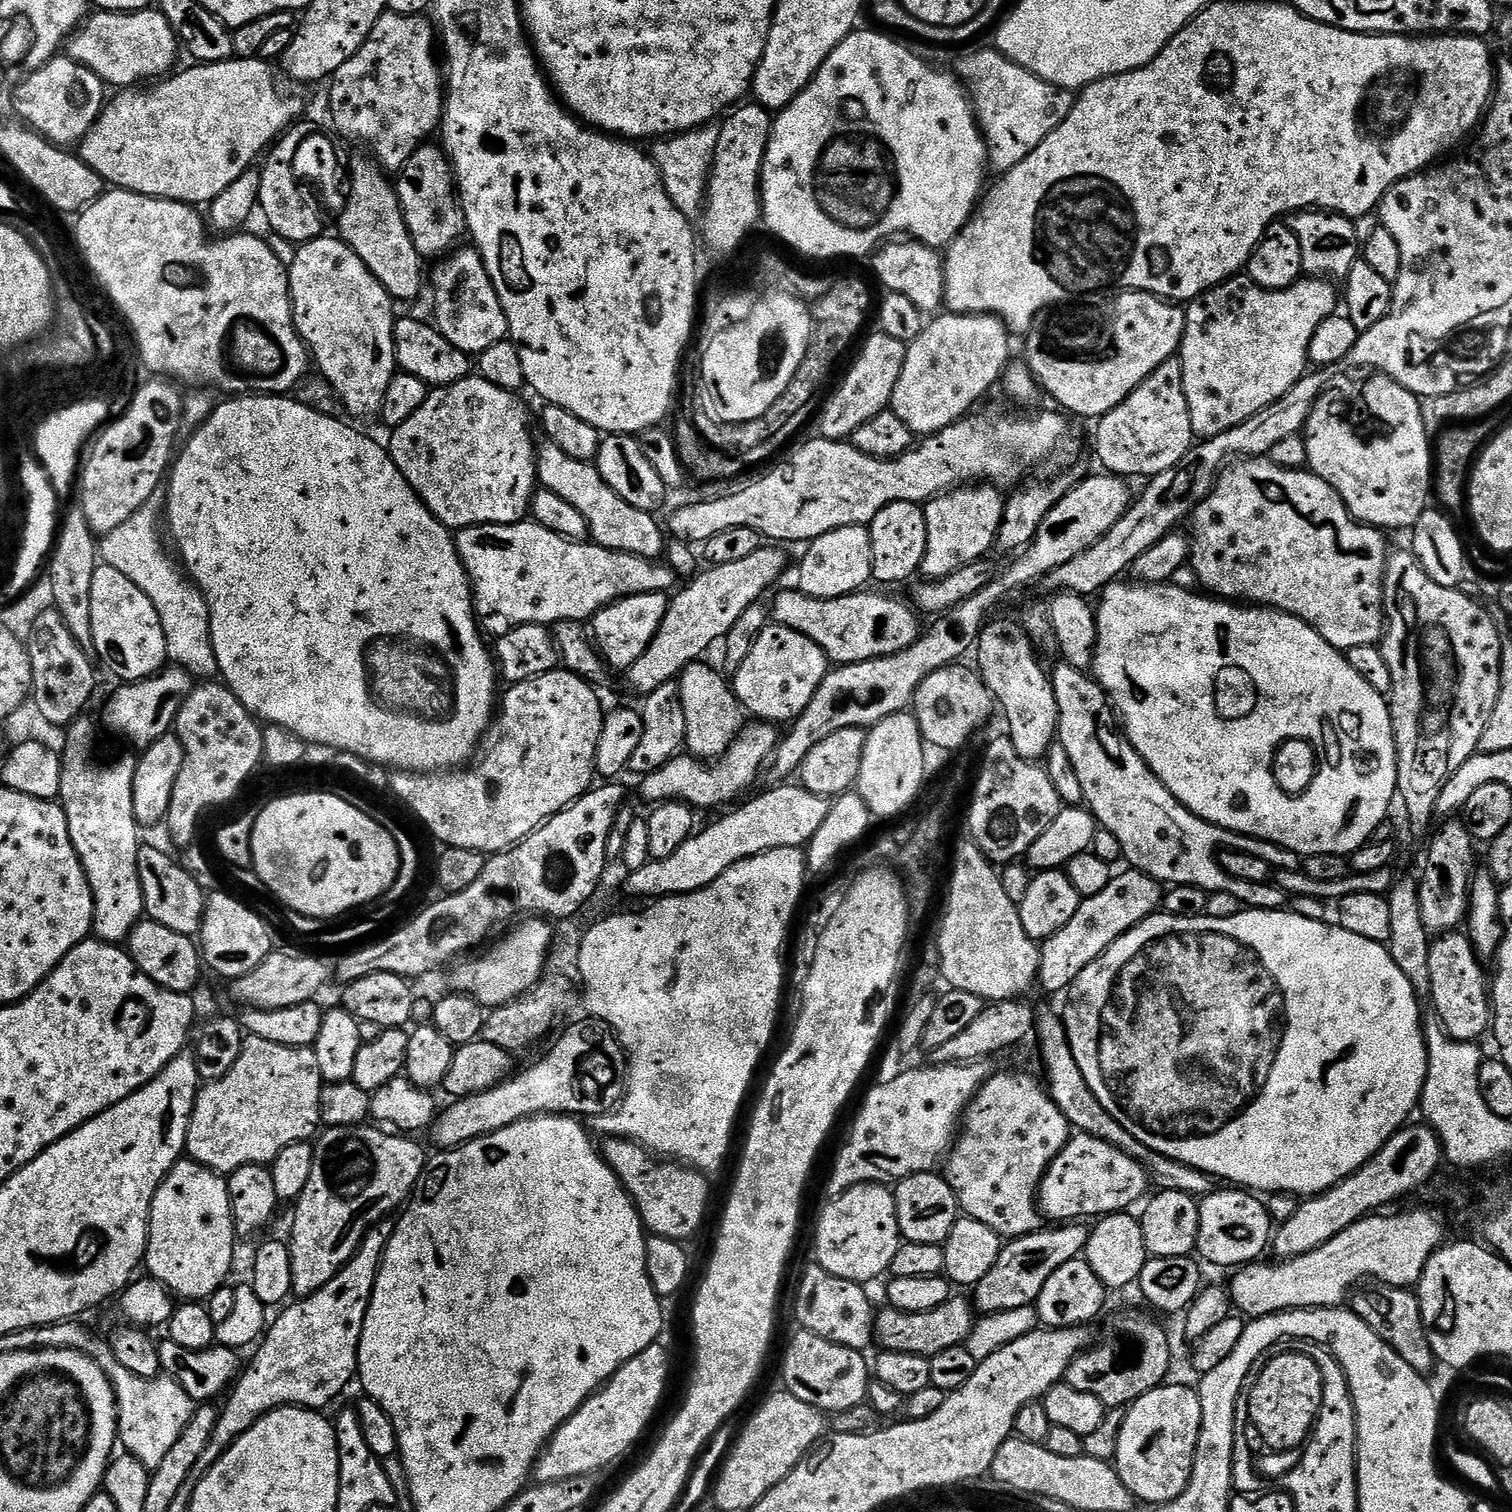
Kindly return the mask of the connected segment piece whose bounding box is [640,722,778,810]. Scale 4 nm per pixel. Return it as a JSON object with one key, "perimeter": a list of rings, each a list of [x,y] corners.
{"perimeter":[[[751,722],[745,723],[732,739],[732,743],[724,749],[722,755],[711,761],[705,762],[691,754],[677,754],[664,765],[663,768],[649,772],[643,777],[644,780],[640,784],[640,792],[649,800],[649,805],[655,806],[663,804],[669,800],[679,800],[681,804],[688,805],[693,810],[699,808],[720,808],[731,805],[733,802],[739,801],[745,795],[744,791],[751,786],[756,780],[756,775],[761,775],[762,769],[765,767],[766,761],[776,751],[778,743],[778,732],[776,732],[771,723],[768,722]]]}

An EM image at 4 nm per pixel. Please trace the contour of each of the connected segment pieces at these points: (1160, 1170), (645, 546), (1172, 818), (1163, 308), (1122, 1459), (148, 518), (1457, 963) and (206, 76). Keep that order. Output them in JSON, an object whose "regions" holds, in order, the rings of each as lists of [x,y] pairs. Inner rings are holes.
{"regions":[[[[1059,1015],[1039,1017],[1038,1036],[1040,1032],[1040,1056],[1044,1059],[1044,1068],[1048,1071],[1048,1080],[1046,1087],[1052,1095],[1053,1102],[1066,1114],[1068,1123],[1072,1125],[1077,1133],[1102,1138],[1102,1142],[1110,1142],[1118,1150],[1122,1150],[1126,1155],[1132,1156],[1139,1160],[1150,1173],[1150,1180],[1157,1189],[1165,1192],[1186,1192],[1190,1196],[1203,1198],[1213,1191],[1213,1177],[1208,1176],[1205,1172],[1198,1171],[1197,1168],[1191,1168],[1185,1164],[1179,1164],[1177,1160],[1171,1160],[1165,1156],[1160,1156],[1156,1152],[1151,1152],[1146,1145],[1138,1142],[1132,1137],[1123,1126],[1117,1122],[1094,1098],[1086,1078],[1082,1078],[1082,1070],[1078,1070],[1078,1062],[1072,1053],[1072,1047],[1068,1041],[1068,1030],[1064,1027],[1064,1021]],[[1157,1184],[1157,1185],[1156,1185]]],[[[544,442],[539,445],[536,454],[536,479],[543,491],[558,494],[562,502],[570,502],[570,506],[574,506],[574,510],[582,514],[591,543],[600,544],[615,552],[641,556],[653,562],[663,557],[660,555],[664,552],[666,536],[662,531],[661,521],[659,524],[653,513],[638,510],[638,506],[630,506],[630,502],[618,498],[618,494],[614,494],[614,490],[606,486],[595,463],[570,458],[568,454],[562,454],[558,446]]],[[[1060,662],[1057,663],[1056,669],[1051,669],[1050,679],[1052,682],[1052,689],[1054,690],[1054,698],[1058,702],[1058,714],[1060,715],[1060,727],[1058,729],[1058,743],[1062,746],[1066,746],[1066,754],[1070,754],[1070,762],[1074,762],[1074,771],[1078,774],[1078,782],[1082,782],[1082,794],[1084,795],[1084,804],[1086,805],[1089,812],[1092,813],[1096,818],[1096,823],[1099,825],[1103,831],[1114,834],[1114,838],[1118,838],[1120,843],[1120,850],[1123,859],[1129,860],[1131,867],[1137,872],[1144,872],[1148,876],[1153,876],[1155,880],[1161,882],[1167,882],[1169,885],[1175,886],[1178,884],[1193,884],[1199,888],[1203,888],[1205,892],[1211,894],[1213,892],[1229,892],[1240,900],[1243,905],[1250,908],[1263,908],[1264,911],[1279,911],[1283,909],[1288,902],[1287,893],[1284,893],[1275,885],[1272,884],[1258,884],[1250,882],[1242,882],[1241,880],[1236,880],[1232,876],[1226,875],[1223,868],[1220,866],[1220,861],[1218,859],[1218,850],[1231,850],[1234,852],[1245,852],[1246,854],[1254,854],[1258,858],[1262,858],[1267,864],[1271,865],[1273,868],[1281,871],[1297,871],[1301,865],[1301,857],[1297,855],[1294,851],[1288,851],[1285,848],[1280,848],[1276,844],[1271,844],[1265,840],[1255,840],[1253,836],[1242,836],[1239,832],[1227,832],[1224,828],[1216,828],[1213,824],[1208,824],[1204,820],[1200,820],[1197,816],[1192,815],[1190,810],[1186,810],[1180,805],[1180,803],[1174,798],[1174,794],[1170,794],[1170,790],[1166,790],[1166,786],[1162,786],[1162,782],[1157,776],[1148,769],[1148,764],[1145,760],[1139,756],[1134,750],[1134,746],[1128,737],[1124,735],[1123,731],[1118,727],[1118,716],[1114,711],[1113,705],[1108,699],[1107,692],[1100,687],[1099,683],[1085,669],[1075,668],[1069,664]]],[[[1124,290],[1117,296],[1120,297],[1112,300],[1110,307],[1116,312],[1116,340],[1120,340],[1120,356],[1116,356],[1112,364],[1102,364],[1099,358],[1093,365],[1064,365],[1047,357],[1038,360],[1038,352],[1030,350],[1027,339],[1023,341],[1023,363],[1028,365],[1037,385],[1043,391],[1045,388],[1061,404],[1059,407],[1065,413],[1073,412],[1076,416],[1093,418],[1106,415],[1117,408],[1151,372],[1158,370],[1162,362],[1173,359],[1180,351],[1180,343],[1184,337],[1183,307],[1149,292]],[[1096,372],[1100,377],[1095,376]]],[[[1165,1382],[1142,1394],[1124,1413],[1114,1467],[1137,1501],[1169,1504],[1186,1490],[1202,1426],[1202,1402],[1195,1387]]],[[[163,495],[151,496],[122,526],[103,533],[98,540],[98,560],[121,574],[126,574],[158,610],[162,630],[166,634],[168,660],[175,667],[184,669],[193,678],[212,678],[217,675],[212,631],[210,630],[210,610],[206,598],[186,575],[183,567],[175,559],[168,557],[164,549],[162,532],[162,509],[166,500]]],[[[1463,931],[1437,935],[1430,946],[1430,999],[1440,1015],[1439,1023],[1452,1040],[1479,1041],[1494,1020],[1490,1003],[1490,980],[1484,977],[1485,965],[1476,955],[1476,945]]],[[[233,58],[223,60],[217,64],[197,63],[196,68],[188,68],[185,72],[177,71],[175,74],[169,75],[167,78],[161,79],[157,88],[148,88],[145,92],[136,92],[140,90],[120,90],[115,93],[116,97],[109,99],[104,105],[104,109],[100,112],[100,117],[94,122],[94,126],[85,135],[84,139],[78,145],[78,155],[81,160],[86,162],[86,166],[90,166],[99,174],[105,185],[111,186],[116,190],[127,190],[129,192],[137,192],[143,196],[158,196],[165,200],[177,200],[183,204],[193,206],[211,205],[214,198],[218,198],[218,194],[222,194],[222,190],[226,190],[226,186],[230,186],[230,182],[238,182],[238,178],[242,178],[242,174],[249,171],[253,167],[252,164],[256,159],[258,161],[269,151],[270,146],[291,128],[295,122],[301,119],[304,104],[296,96],[291,96],[288,92],[280,89],[280,84],[276,81],[276,76],[272,73],[273,65],[267,60],[253,58],[250,60],[241,60]]]]}

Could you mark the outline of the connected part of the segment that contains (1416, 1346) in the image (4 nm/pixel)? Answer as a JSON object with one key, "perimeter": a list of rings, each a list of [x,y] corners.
{"perimeter":[[[1377,1283],[1375,1286],[1360,1286],[1351,1293],[1350,1311],[1358,1314],[1374,1334],[1378,1334],[1392,1347],[1398,1355],[1414,1370],[1428,1374],[1438,1361],[1428,1341],[1428,1333],[1424,1331],[1424,1319],[1420,1313],[1420,1298],[1415,1291],[1406,1288],[1395,1288],[1389,1284]]]}

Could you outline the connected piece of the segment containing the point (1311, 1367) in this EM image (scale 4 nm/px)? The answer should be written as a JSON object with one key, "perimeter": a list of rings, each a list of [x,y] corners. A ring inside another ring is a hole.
{"perimeter":[[[1286,1356],[1261,1367],[1252,1401],[1249,1402],[1250,1424],[1258,1427],[1260,1433],[1272,1447],[1286,1448],[1299,1443],[1300,1439],[1311,1435],[1322,1402],[1322,1374],[1318,1364],[1312,1358]]]}

